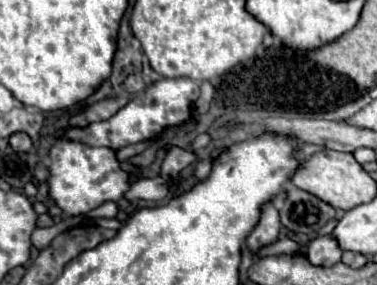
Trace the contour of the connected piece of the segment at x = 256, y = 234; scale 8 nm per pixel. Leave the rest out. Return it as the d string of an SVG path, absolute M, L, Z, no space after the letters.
M269 202L263 206L263 214L261 214L257 228L247 238L247 250L255 254L263 246L273 244L277 240L277 236L279 236L279 214L277 214L273 202Z

